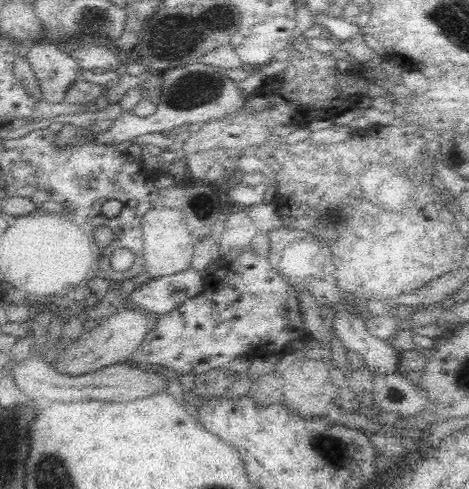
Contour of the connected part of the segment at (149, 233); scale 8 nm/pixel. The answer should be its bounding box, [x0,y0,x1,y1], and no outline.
[143,205,193,279]

